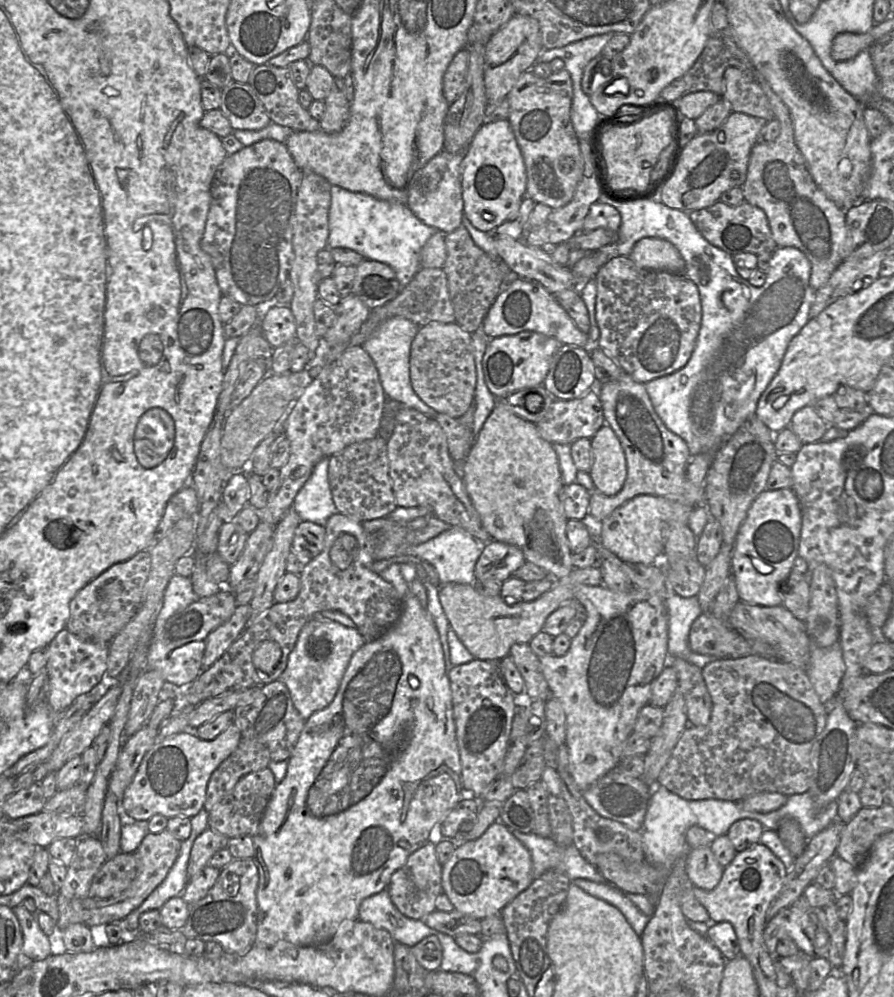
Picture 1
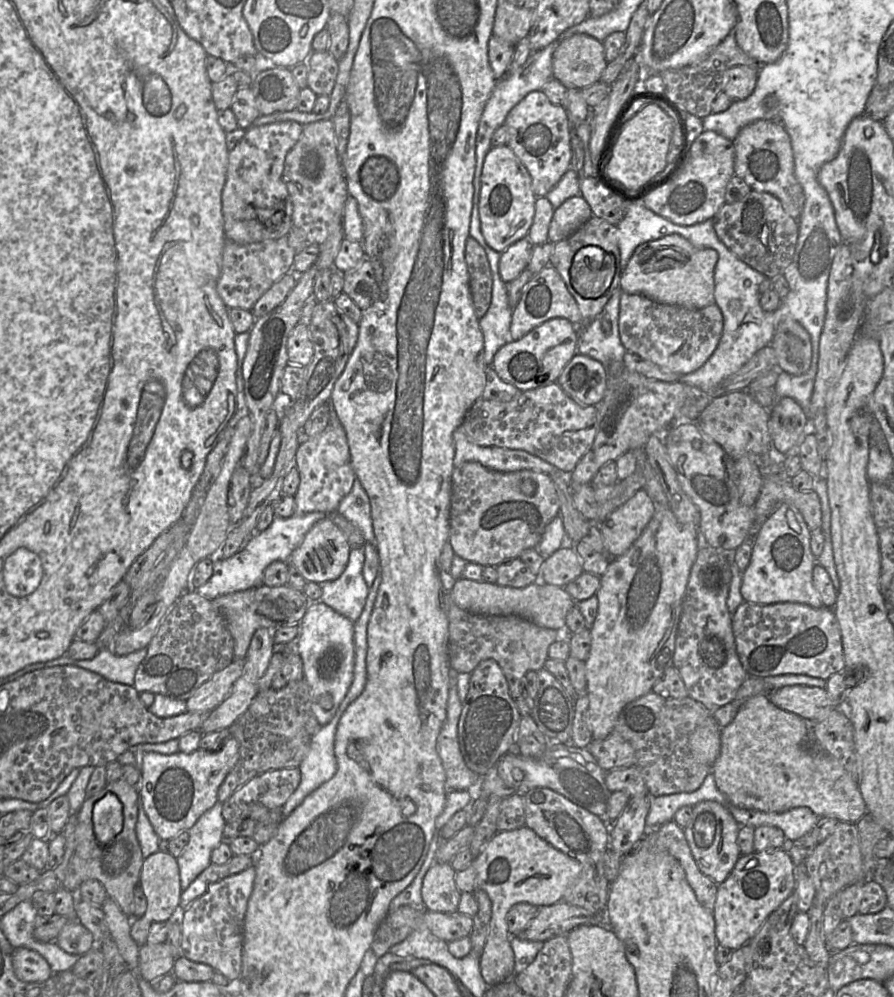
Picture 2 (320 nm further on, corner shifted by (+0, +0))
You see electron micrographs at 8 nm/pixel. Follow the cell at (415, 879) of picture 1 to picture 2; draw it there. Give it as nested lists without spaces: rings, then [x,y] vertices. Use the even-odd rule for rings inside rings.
[[[434,862],[422,882],[421,897],[433,912],[455,912],[462,892],[455,882],[456,872],[450,863]]]

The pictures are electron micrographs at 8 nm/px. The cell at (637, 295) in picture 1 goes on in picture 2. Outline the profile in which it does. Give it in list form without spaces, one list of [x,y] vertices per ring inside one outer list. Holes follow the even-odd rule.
[[[623,292],[619,334],[627,351],[681,376],[695,372],[716,350],[723,331],[723,315],[713,303],[701,309],[665,305],[641,294]]]

